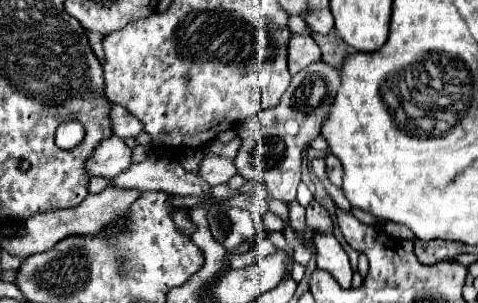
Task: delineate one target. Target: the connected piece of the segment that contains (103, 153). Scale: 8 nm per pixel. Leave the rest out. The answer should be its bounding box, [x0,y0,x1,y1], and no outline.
[84,135,132,179]

